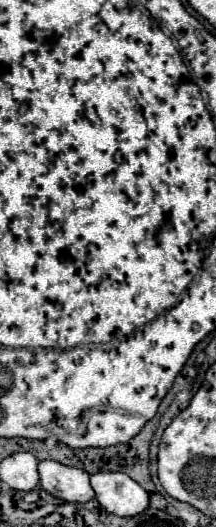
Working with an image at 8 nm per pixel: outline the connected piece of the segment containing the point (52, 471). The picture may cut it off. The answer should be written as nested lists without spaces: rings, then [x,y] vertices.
[[[42,460],[38,464],[38,476],[40,476],[40,486],[48,494],[64,502],[84,504],[94,498],[90,476],[80,468],[64,466],[54,460]]]

